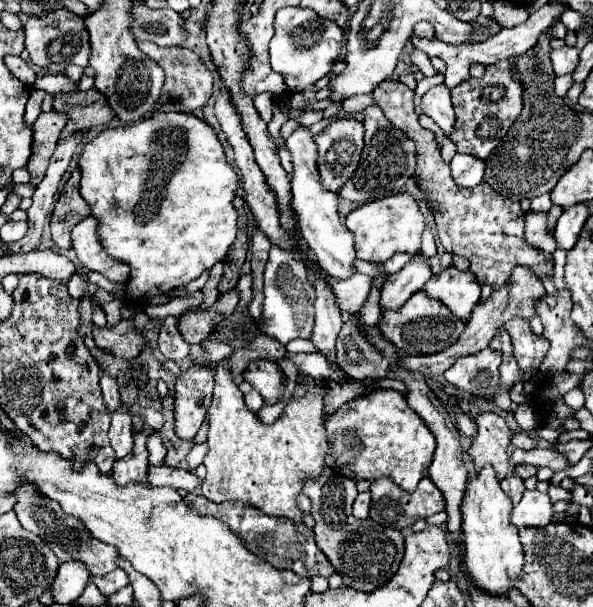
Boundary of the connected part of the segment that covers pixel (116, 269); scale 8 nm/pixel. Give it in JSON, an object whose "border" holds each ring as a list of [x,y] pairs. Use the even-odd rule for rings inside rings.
{"border":[[[93,217],[77,223],[71,233],[73,249],[77,253],[77,259],[91,271],[99,271],[113,283],[123,283],[129,275],[129,265],[121,261],[113,261],[105,249],[101,249],[101,243],[97,241],[97,221]]]}

